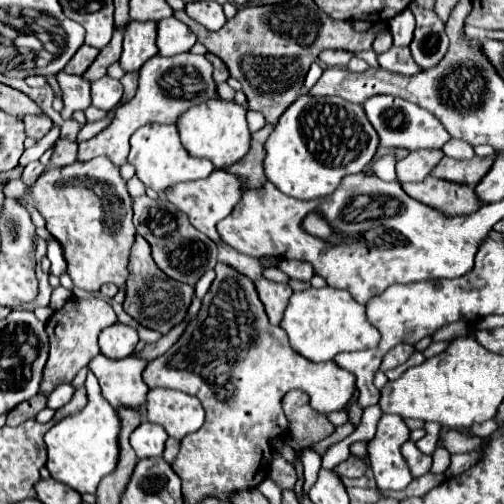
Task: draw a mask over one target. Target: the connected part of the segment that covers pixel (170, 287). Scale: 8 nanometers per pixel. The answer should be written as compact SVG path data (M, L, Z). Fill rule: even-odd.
M136 237L128 269L130 269L130 277L126 281L124 311L128 315L132 315L140 325L144 325L148 329L156 329L162 335L166 335L166 331L170 331L170 327L176 327L178 323L182 323L182 319L186 317L186 311L190 307L194 287L178 283L178 281L166 277L156 267L154 259L150 257L150 245L144 237Z

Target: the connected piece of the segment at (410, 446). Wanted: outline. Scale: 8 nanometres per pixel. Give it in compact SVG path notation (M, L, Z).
M408 441L408 443L402 445L402 455L404 455L404 459L406 459L406 463L408 463L408 467L410 467L410 471L412 471L414 477L420 477L420 475L424 475L424 473L430 471L432 457L426 455L426 453L422 453L416 447L414 441Z

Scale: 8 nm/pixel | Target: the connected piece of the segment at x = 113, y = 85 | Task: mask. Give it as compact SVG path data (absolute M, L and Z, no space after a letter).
M102 77L92 83L92 105L110 111L120 103L120 97L122 97L120 81L112 77Z

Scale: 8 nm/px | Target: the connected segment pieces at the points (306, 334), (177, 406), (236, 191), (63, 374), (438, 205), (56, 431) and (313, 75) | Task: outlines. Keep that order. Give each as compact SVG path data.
M310 287L300 293L292 293L280 327L288 333L292 349L316 363L330 361L342 351L360 351L376 347L380 341L380 333L366 319L364 305L356 303L348 295L348 291L334 287Z
M150 389L146 409L148 421L162 425L174 439L198 431L204 423L204 409L198 397L174 389Z
M212 171L210 177L200 179L200 181L188 181L188 183L176 183L174 187L168 187L166 191L166 199L170 203L174 203L180 211L184 211L190 219L190 223L202 231L204 235L208 235L214 241L220 241L218 233L216 233L216 223L230 215L230 211L236 207L236 203L240 201L242 195L242 187L244 187L244 179L238 175L232 175L228 171Z
M70 297L62 309L54 311L54 315L46 323L46 333L50 335L50 355L46 367L42 371L42 391L40 395L50 395L58 385L70 383L76 373L88 365L88 361L100 353L98 335L102 329L116 323L116 313L104 299L98 297Z
M426 177L424 181L418 183L402 183L402 189L416 201L420 203L428 203L430 207L442 211L444 215L452 217L452 215L470 215L474 211L478 211L478 197L474 195L474 187L466 187L460 183L450 183L446 179L438 179L438 177Z
M88 370L85 387L88 389L88 403L78 413L72 413L58 421L46 435L44 443L48 449L46 469L50 477L56 481L72 487L74 491L94 493L98 481L112 473L118 461L118 435L120 435L120 421L114 407L102 397L98 379Z
M312 63L310 71L308 71L308 75L306 75L306 81L304 81L304 89L310 91L310 89L314 87L314 83L320 79L320 75L322 75L322 67L320 67L318 63Z

